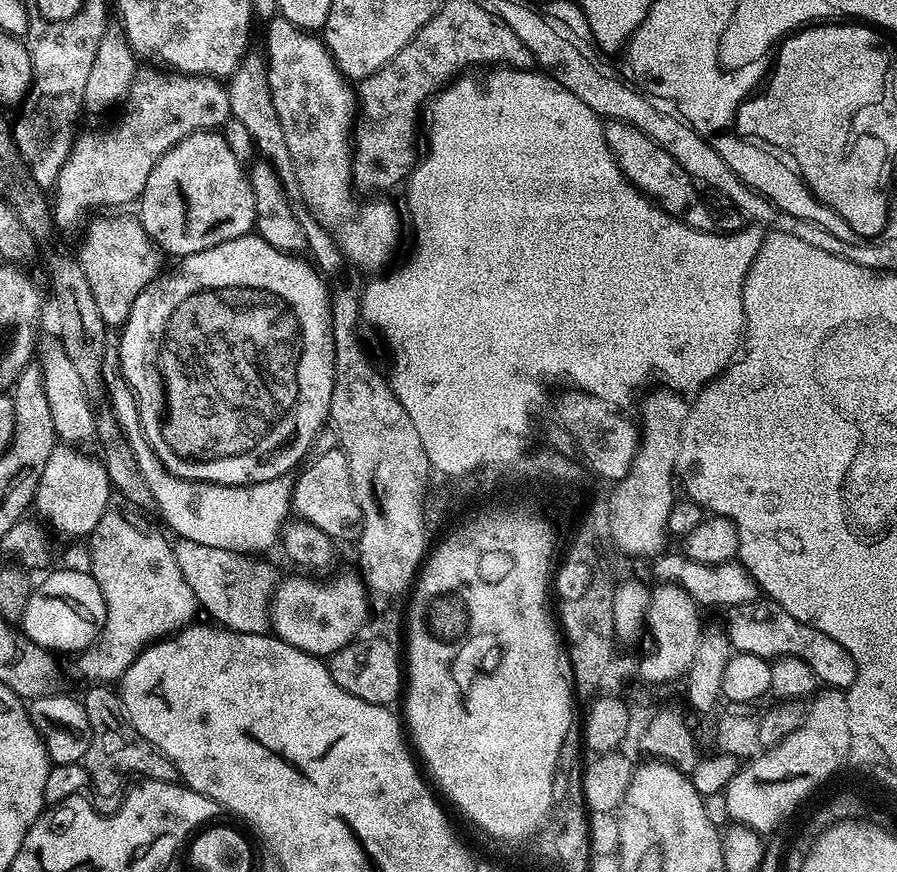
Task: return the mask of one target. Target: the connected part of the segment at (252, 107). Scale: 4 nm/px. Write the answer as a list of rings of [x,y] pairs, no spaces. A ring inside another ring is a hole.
[[[251,55],[241,61],[239,67],[229,77],[227,83],[228,97],[230,98],[231,117],[248,129],[253,138],[255,151],[263,157],[272,169],[278,174],[282,186],[291,197],[294,212],[304,212],[308,204],[300,195],[298,170],[294,166],[294,158],[290,158],[290,145],[286,142],[285,130],[282,128],[278,110],[274,107],[273,96],[269,90],[269,78],[265,59]]]

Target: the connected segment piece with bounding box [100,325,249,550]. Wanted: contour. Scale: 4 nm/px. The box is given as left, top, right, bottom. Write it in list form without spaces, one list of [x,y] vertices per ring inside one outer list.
[[[107,325],[104,331],[104,352],[101,356],[100,376],[104,394],[108,396],[108,410],[114,414],[115,421],[127,438],[128,444],[134,460],[142,473],[142,478],[149,484],[149,489],[153,491],[157,509],[162,510],[162,516],[167,524],[176,532],[176,536],[183,540],[199,542],[204,546],[213,546],[222,550],[232,550],[232,492],[247,492],[248,485],[242,487],[230,487],[228,484],[200,483],[197,480],[180,479],[170,474],[162,465],[160,459],[154,454],[148,440],[141,430],[140,416],[137,414],[137,402],[130,390],[127,382],[121,375],[119,365],[120,353],[120,333],[117,325]]]

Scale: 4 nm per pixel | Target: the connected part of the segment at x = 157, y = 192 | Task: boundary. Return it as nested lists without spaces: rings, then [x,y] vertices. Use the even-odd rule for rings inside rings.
[[[219,131],[195,132],[178,142],[164,155],[146,178],[146,190],[138,201],[138,219],[146,234],[154,241],[161,253],[168,252],[175,258],[198,254],[210,246],[230,242],[239,236],[247,236],[255,229],[254,190],[248,181],[245,165],[234,156],[226,138]]]

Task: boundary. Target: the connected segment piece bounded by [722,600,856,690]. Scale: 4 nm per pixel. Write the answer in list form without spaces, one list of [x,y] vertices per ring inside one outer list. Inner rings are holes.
[[[758,600],[749,604],[734,605],[727,609],[728,621],[722,625],[728,643],[736,652],[754,654],[767,660],[780,656],[802,658],[812,670],[817,681],[828,688],[847,690],[856,678],[854,658],[834,638],[823,634],[817,628],[798,622],[793,615],[780,610],[769,600]]]

